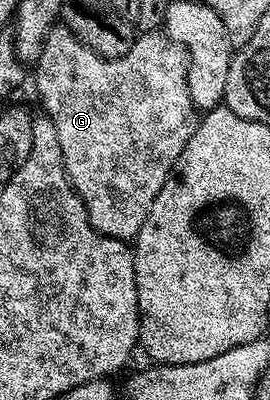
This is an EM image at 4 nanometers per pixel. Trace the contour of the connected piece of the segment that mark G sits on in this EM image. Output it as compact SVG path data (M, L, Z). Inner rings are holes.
M56 25L45 37L41 57L33 65L35 91L43 102L42 114L57 129L61 157L67 179L79 194L93 229L101 235L124 241L139 234L161 185L169 177L172 165L181 157L181 149L193 137L200 116L189 97L187 51L163 33L143 33L125 53L125 57L106 59L89 49L68 27Z

